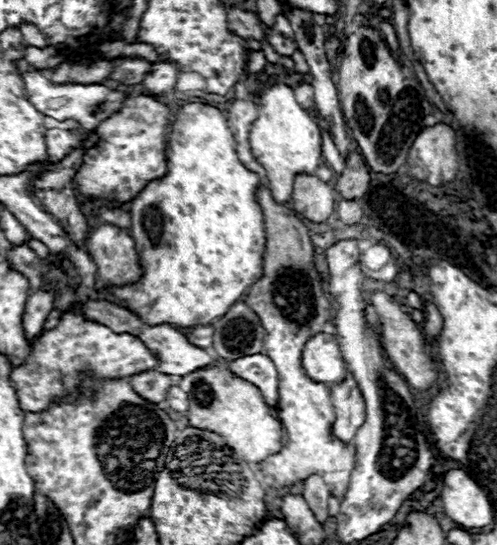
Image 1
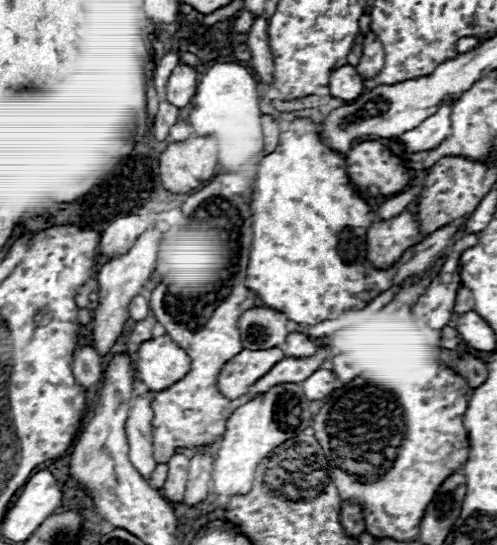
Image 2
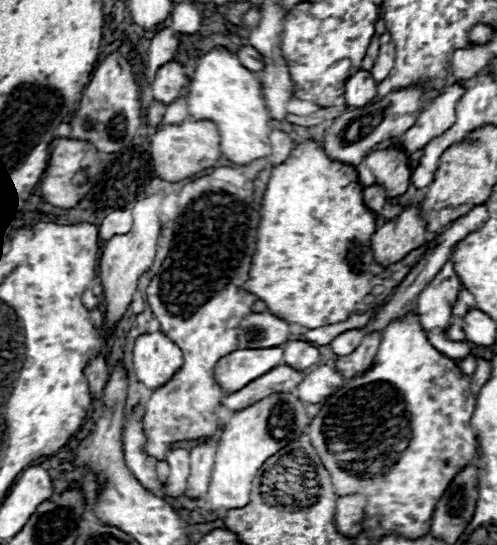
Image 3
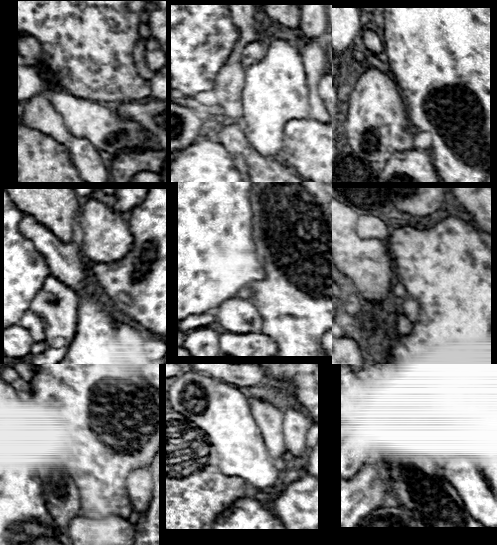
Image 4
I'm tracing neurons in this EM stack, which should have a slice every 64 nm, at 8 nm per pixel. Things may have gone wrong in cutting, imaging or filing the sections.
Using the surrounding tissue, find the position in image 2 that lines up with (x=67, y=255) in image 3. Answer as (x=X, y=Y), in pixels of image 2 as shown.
(x=66, y=256)

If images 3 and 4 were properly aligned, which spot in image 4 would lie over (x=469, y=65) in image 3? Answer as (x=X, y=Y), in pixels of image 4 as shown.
(x=49, y=78)

